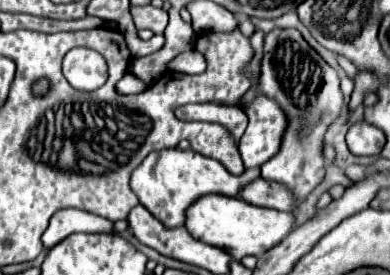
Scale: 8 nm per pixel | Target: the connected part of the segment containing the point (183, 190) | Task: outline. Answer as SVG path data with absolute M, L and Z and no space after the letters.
M165 148L151 152L131 174L131 190L137 194L139 204L145 206L159 222L169 228L183 226L185 210L203 194L237 196L239 188L259 176L259 168L247 168L241 176L229 174L217 160L209 160L193 150Z

